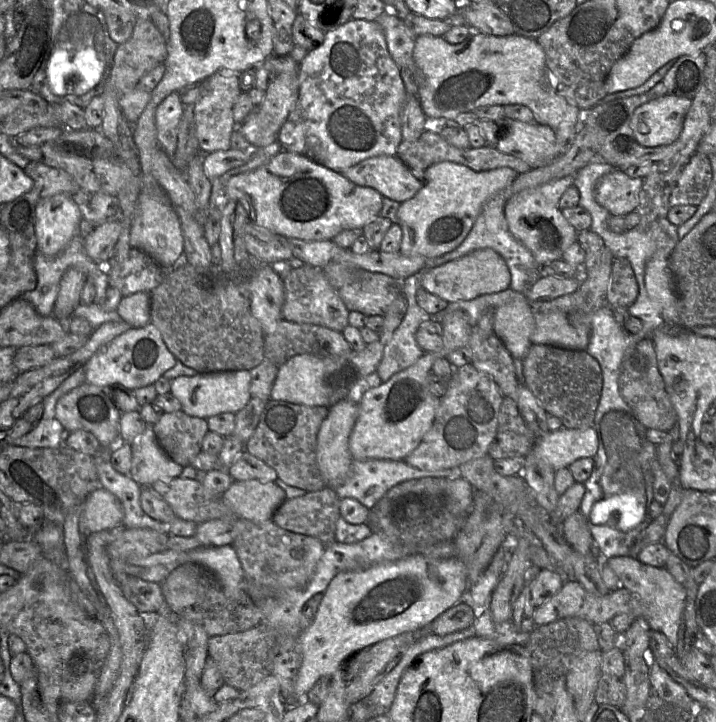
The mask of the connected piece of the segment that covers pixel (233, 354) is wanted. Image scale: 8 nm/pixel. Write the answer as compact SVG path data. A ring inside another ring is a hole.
M249 255L240 263L234 263L232 270L224 271L220 265L211 265L209 267L195 267L185 261L176 265L172 269L166 269L165 278L162 283L150 293L151 295L151 322L159 330L162 339L164 340L169 351L175 358L185 366L195 369L199 373L213 373L225 371L238 370L252 370L264 360L264 338L265 335L259 322L252 316L250 312L250 282L253 277L263 268L267 263L261 261L253 255Z

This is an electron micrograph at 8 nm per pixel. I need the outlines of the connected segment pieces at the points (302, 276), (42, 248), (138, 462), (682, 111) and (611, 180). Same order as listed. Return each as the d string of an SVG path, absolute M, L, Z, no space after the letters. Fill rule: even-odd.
M295 265L283 278L283 282L285 295L282 307L283 320L322 326L341 333L349 325L350 311L327 280L322 267Z
M56 194L39 200L35 214L38 252L45 256L57 256L79 235L83 216L72 195Z
M152 425L131 444L132 461L129 475L141 487L151 487L156 481L179 477L183 466L174 462L160 447Z
M670 93L639 106L631 117L636 141L644 147L668 145L676 141L692 100Z
M616 170L597 181L594 197L610 215L625 216L637 209L643 182L643 178L631 178L624 170Z

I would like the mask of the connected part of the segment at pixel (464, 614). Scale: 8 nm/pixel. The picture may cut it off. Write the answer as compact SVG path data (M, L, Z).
M465 598L433 620L428 629L440 636L462 631L473 626L476 613Z

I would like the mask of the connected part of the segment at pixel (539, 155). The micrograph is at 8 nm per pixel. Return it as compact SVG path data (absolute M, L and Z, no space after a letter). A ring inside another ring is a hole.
M507 121L495 147L525 161L532 169L558 156L555 130L537 122Z

